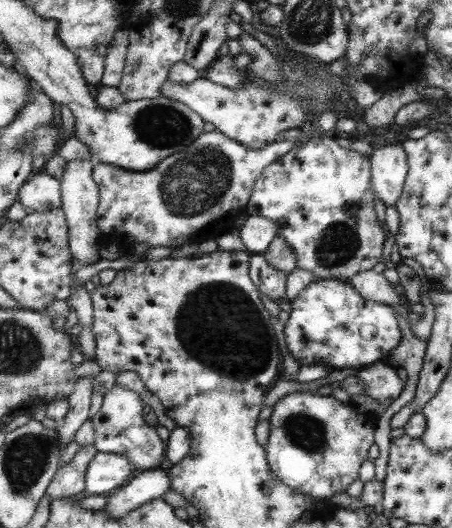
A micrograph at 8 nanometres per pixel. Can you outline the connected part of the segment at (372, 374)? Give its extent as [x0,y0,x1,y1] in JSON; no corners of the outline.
[358,361,403,416]

